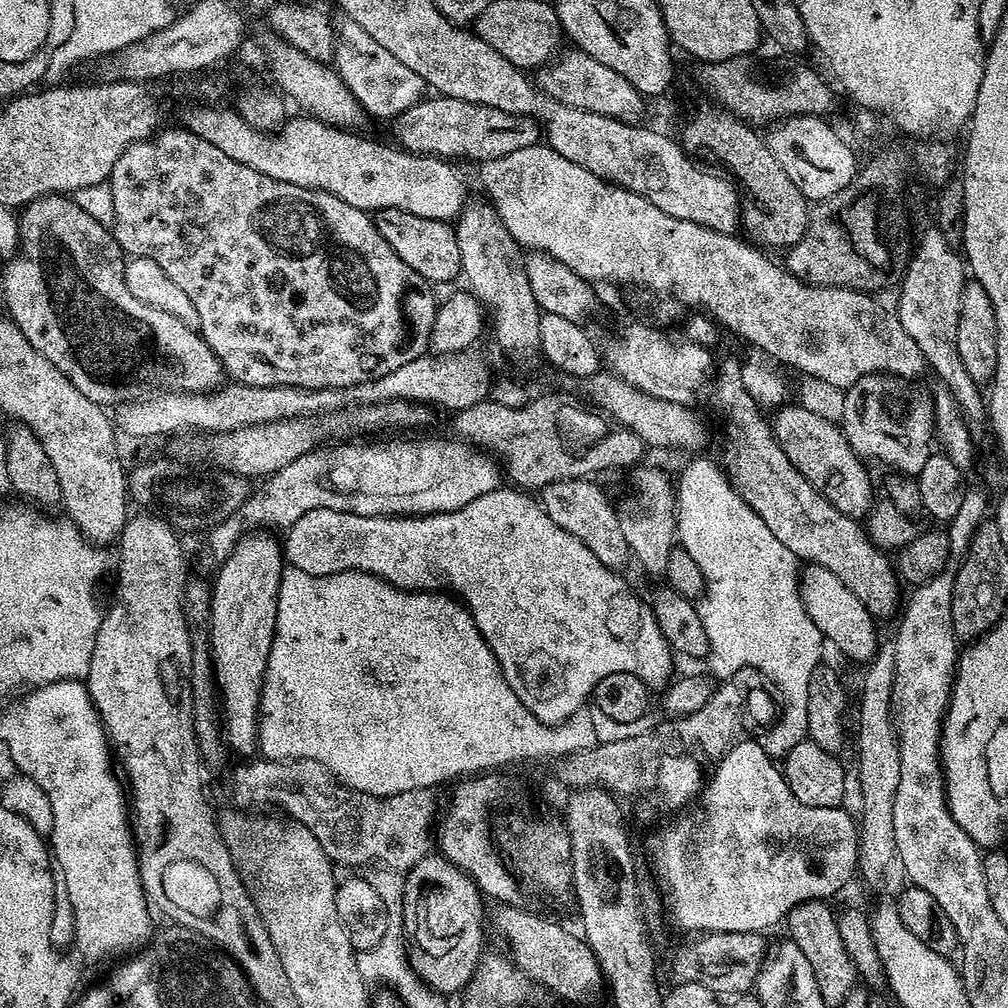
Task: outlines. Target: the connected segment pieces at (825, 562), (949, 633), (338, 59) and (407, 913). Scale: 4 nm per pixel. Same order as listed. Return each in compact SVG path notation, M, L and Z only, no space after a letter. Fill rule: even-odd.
M724 360L721 364L719 361L718 371L714 376L716 385L712 388L712 404L716 407L721 422L724 423L724 441L720 444L718 460L724 475L732 483L732 489L748 503L754 514L758 514L758 518L762 518L762 522L766 522L767 528L774 533L774 538L778 538L778 542L782 542L786 550L796 555L797 561L817 564L823 566L825 570L830 570L830 574L835 574L842 581L842 586L846 586L846 590L850 590L850 594L854 594L854 598L858 598L858 602L866 606L866 610L873 618L892 615L895 617L902 604L902 596L900 600L902 584L893 561L876 547L865 532L865 525L857 517L842 514L825 499L822 493L813 488L805 480L804 475L786 458L786 454L776 443L776 437L772 434L766 416L764 420L761 406L743 388L740 367L739 363L732 360Z
M951 571L939 572L925 584L915 585L911 589L912 597L909 600L907 597L903 605L900 626L896 630L896 644L891 645L894 658L892 714L895 724L939 724L944 727L948 694L952 677L956 675L958 659L958 641L952 617L955 581Z
M345 16L340 20L334 26L332 62L340 79L346 82L347 88L358 98L365 113L390 120L416 104L425 93L424 80L395 58L390 50L379 46L362 26Z
M439 854L422 857L413 868L408 869L403 881L404 893L400 899L404 911L402 936L406 941L406 960L411 971L431 991L441 994L463 993L480 962L482 955L480 947L484 944L483 928L486 928L486 920L483 910L482 912L480 910L480 900L482 901L480 889L462 869Z

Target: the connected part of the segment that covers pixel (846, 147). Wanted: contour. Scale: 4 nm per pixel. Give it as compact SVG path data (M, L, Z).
M789 116L775 121L766 132L770 154L778 158L778 166L786 170L790 182L798 186L809 202L825 200L851 188L858 171L856 156L852 153L853 145L826 121L824 116Z

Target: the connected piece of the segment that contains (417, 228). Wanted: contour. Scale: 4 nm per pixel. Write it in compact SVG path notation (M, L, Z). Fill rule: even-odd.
M377 208L374 213L374 224L391 249L430 284L448 282L461 275L461 255L456 232L447 221L418 218L418 214L406 214L406 210Z

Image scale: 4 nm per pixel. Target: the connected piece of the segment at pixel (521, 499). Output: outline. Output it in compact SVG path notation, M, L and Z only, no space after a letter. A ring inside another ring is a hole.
M501 486L474 498L466 506L462 506L453 512L436 512L433 516L359 516L349 512L339 512L338 510L310 510L298 518L282 536L282 551L285 561L291 567L302 570L311 576L329 576L338 574L345 570L350 572L369 572L371 576L376 576L380 580L385 580L387 584L392 584L401 590L409 592L434 592L437 590L451 590L462 601L466 611L472 615L472 622L476 629L484 636L484 643L492 651L494 658L510 690L518 696L518 702L534 714L544 724L553 726L562 724L574 710L589 703L594 686L606 676L606 674L634 674L634 678L642 678L642 682L649 686L664 686L669 683L668 675L672 672L672 660L674 653L666 642L662 630L658 626L656 616L652 613L651 607L644 604L628 589L628 584L623 580L619 571L602 566L574 534L562 530L554 518L550 518L544 513L543 507L535 499L532 500L527 491L517 490L512 486Z

